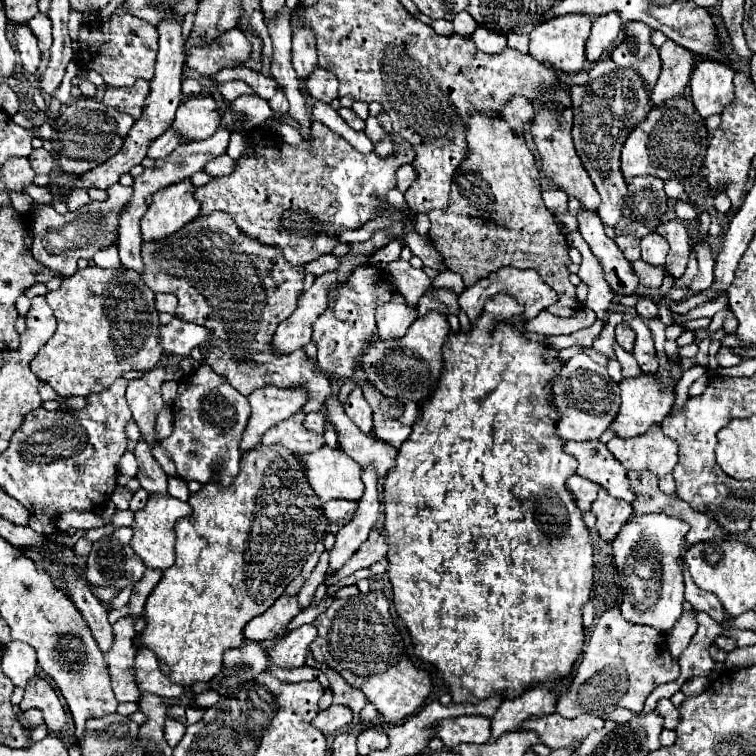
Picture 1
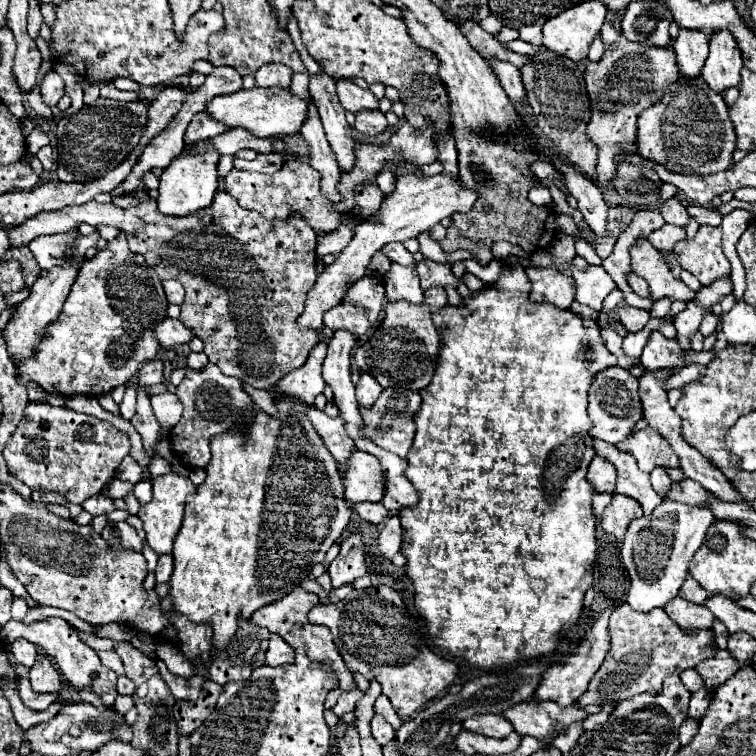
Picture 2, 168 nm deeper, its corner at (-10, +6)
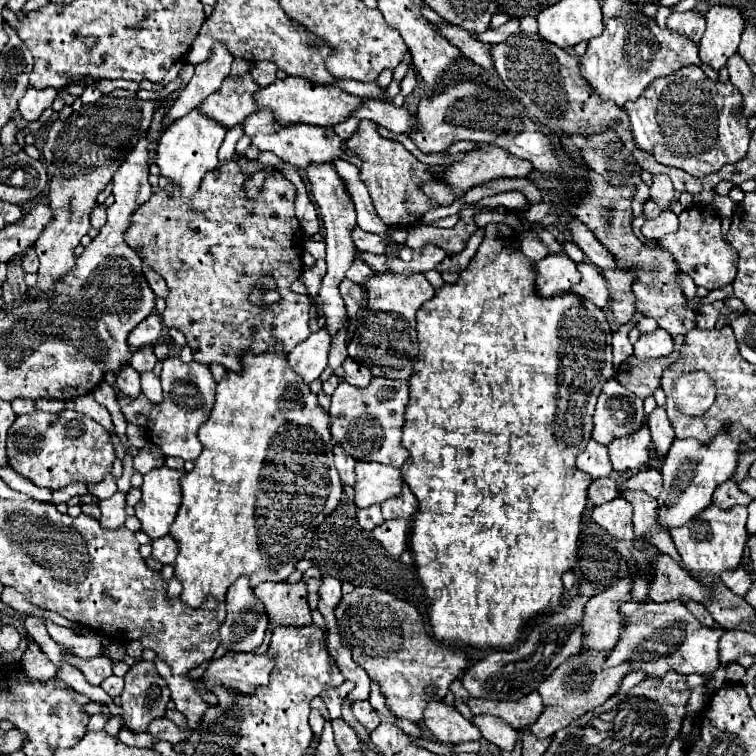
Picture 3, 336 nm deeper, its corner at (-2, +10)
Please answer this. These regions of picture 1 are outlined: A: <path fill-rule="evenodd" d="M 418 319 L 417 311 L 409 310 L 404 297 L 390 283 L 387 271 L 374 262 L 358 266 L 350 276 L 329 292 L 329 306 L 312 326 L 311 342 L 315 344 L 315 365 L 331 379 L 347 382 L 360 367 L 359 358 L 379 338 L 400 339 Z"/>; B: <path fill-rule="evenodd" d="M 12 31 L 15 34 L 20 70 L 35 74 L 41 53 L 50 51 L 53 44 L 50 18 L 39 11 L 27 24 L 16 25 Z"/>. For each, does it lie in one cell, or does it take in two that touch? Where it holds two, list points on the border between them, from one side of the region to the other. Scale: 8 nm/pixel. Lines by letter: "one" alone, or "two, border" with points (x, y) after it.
A: two, border (394, 290), (390, 299), (382, 303), (375, 310), (374, 319), (376, 335), (378, 337)
B: two, border (27, 24), (27, 27), (36, 38), (37, 47), (41, 52)

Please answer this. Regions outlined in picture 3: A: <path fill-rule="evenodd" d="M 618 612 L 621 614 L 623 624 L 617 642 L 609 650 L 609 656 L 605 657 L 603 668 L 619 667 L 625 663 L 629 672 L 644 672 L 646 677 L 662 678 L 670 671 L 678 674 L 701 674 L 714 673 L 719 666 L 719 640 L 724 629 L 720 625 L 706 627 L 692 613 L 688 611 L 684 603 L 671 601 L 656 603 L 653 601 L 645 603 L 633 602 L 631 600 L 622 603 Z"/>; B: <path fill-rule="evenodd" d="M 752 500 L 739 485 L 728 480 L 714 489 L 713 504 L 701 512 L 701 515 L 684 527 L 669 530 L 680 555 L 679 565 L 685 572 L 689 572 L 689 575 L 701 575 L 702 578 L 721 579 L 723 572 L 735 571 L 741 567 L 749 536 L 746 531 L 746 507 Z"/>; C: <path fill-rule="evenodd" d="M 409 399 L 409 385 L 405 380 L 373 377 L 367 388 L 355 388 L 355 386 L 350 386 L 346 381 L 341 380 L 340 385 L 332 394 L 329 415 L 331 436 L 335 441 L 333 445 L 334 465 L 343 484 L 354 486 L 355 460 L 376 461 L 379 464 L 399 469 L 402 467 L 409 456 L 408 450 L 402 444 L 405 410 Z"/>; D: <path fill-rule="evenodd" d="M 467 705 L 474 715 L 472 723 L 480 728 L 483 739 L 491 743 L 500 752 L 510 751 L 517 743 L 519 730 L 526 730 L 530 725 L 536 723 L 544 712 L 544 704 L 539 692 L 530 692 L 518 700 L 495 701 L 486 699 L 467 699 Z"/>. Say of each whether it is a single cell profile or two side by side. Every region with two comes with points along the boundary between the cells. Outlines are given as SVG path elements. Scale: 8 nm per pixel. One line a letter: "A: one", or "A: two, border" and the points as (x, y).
A: one
B: two, border (713, 502), (724, 509), (738, 504), (745, 507)
C: two, border (335, 443), (339, 443), (355, 459)
D: two, border (474, 715), (477, 713), (495, 715), (517, 731)

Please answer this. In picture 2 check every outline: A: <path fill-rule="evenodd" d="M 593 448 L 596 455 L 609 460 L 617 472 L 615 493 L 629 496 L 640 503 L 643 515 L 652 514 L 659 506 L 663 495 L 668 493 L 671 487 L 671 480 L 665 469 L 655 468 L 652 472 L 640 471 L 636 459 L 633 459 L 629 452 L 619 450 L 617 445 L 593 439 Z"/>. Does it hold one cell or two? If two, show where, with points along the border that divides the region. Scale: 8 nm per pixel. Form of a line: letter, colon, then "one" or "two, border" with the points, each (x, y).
A: two, border (649, 473), (651, 485), (662, 496)

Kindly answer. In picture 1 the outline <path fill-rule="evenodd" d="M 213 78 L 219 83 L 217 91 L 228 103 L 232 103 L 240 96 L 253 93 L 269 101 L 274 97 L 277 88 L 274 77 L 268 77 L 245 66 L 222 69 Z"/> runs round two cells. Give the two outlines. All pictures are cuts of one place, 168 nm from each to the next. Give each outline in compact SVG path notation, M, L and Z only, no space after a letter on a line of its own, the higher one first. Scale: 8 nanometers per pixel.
M245 66L236 68L225 68L218 75L213 76L219 84L224 84L232 80L242 80L252 87L255 95L263 100L269 101L276 93L277 82L274 77L268 77L264 73L255 72Z
M232 80L224 84L219 84L217 86L217 91L219 91L221 96L225 98L228 103L232 103L232 101L236 100L236 98L239 98L240 96L254 93L252 87L242 80Z

